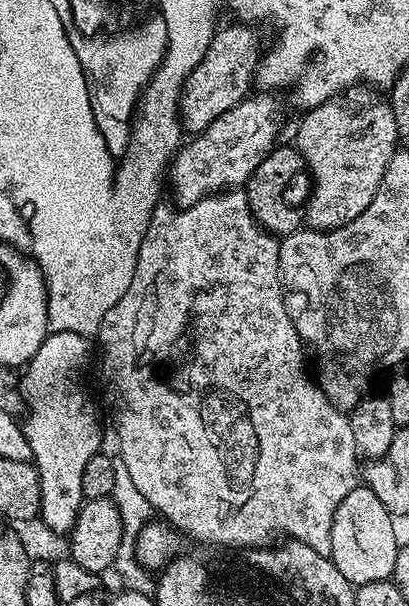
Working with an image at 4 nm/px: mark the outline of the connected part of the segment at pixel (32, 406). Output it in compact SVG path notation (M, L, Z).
M51 331L35 352L34 358L28 361L24 370L26 372L20 378L20 389L26 407L22 427L32 451L37 474L40 475L39 519L44 520L50 530L61 534L71 533L76 516L80 513L80 506L85 501L82 494L82 470L86 470L86 462L90 462L90 458L94 458L101 451L100 416L91 404L90 396L79 375L90 362L92 348L94 352L93 341L87 336L75 334L74 331Z

